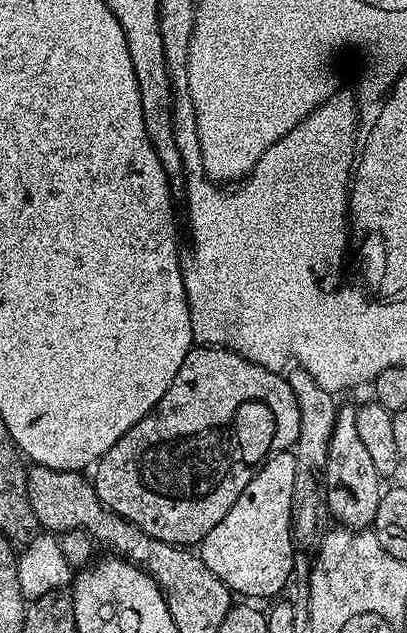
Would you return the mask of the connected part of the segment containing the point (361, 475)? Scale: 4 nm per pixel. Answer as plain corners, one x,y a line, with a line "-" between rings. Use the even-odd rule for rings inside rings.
341,407
337,414
333,438
329,444
329,460
326,466
328,511
336,516
341,525
353,530
364,530
375,525
378,514
378,502
382,495
382,478
374,470
374,461
366,451
360,431
356,425
358,412
355,407

